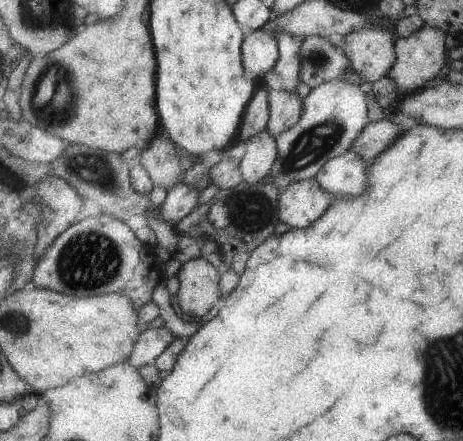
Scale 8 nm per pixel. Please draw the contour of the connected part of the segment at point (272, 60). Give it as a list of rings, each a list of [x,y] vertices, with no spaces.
[[[262,28],[244,38],[243,59],[248,76],[258,80],[264,78],[270,70],[274,70],[279,58],[279,40]]]

